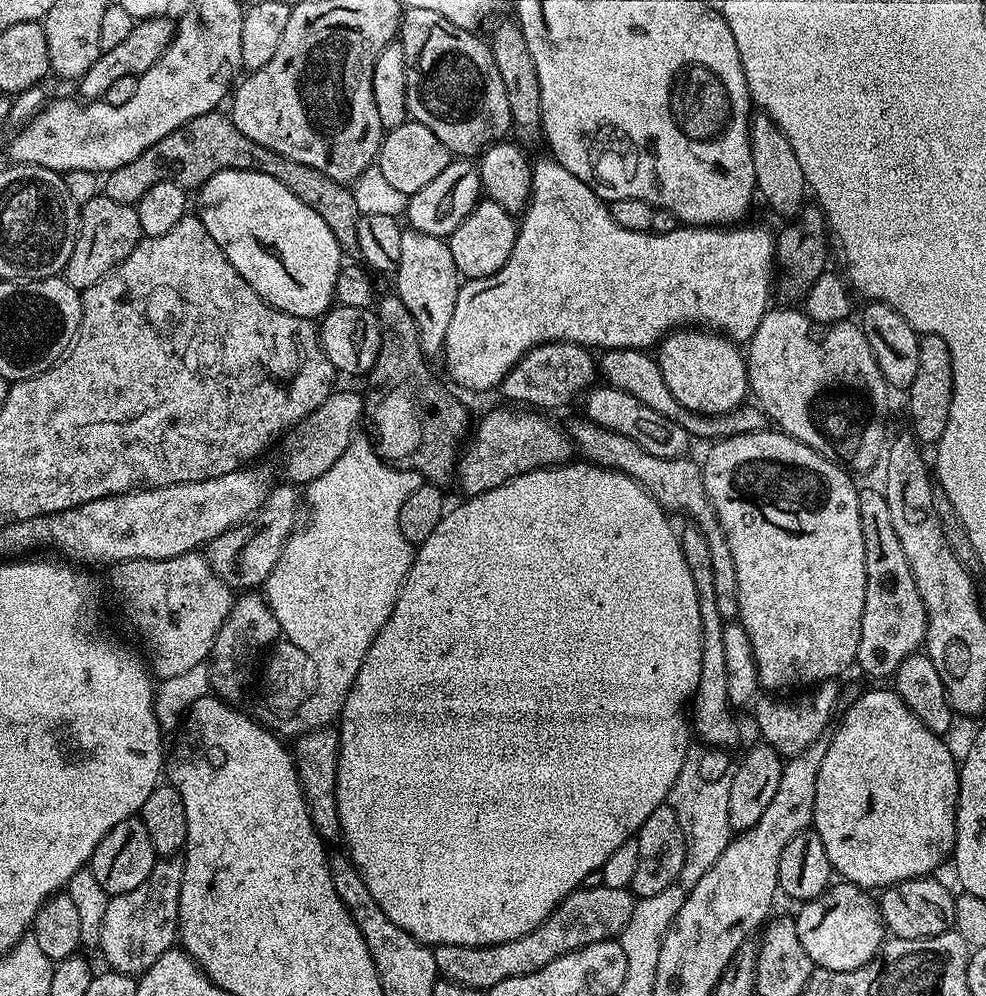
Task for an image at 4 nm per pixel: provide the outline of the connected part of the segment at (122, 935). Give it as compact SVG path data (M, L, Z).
M179 855L157 859L150 878L126 894L111 897L102 917L98 949L113 972L124 972L127 976L143 976L166 950L174 947L178 940L180 923L180 891L184 877L184 861Z

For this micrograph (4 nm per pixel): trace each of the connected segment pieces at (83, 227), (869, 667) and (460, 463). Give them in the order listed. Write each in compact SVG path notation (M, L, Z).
M103 194L90 198L90 202L80 205L80 229L62 275L77 290L94 286L94 282L101 280L106 273L113 272L128 257L140 239L140 223L133 205L114 202L114 198Z
M879 487L859 489L858 514L862 518L862 542L866 550L866 598L860 623L860 637L855 663L868 676L895 677L898 666L906 662L914 653L921 651L928 625L926 606L918 594L918 586L914 582L914 574L910 570L910 562L906 562L906 553L902 551L902 542L894 530L894 522L890 522L890 506L886 506L886 498Z
M516 406L504 407L508 408L492 408L477 424L475 421L459 453L454 480L460 483L465 497L494 490L507 480L539 468L559 468L573 459L571 435L565 429L563 432L554 421L547 420L544 417L547 415L536 410L521 410Z

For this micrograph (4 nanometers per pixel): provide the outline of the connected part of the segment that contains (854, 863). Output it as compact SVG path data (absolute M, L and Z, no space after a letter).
M876 688L873 692L864 692L844 712L844 721L836 728L836 733L828 740L828 749L822 758L822 766L818 766L818 786L814 794L814 814L812 828L822 838L822 846L826 846L826 858L830 858L833 873L847 883L857 884L865 890L883 890L891 884L900 884L903 880L913 880L919 876L935 873L936 867L944 859L953 855L956 846L956 803L960 797L960 770L958 761L951 756L943 735L934 733L921 722L916 715L902 702L895 690L888 692L884 688Z

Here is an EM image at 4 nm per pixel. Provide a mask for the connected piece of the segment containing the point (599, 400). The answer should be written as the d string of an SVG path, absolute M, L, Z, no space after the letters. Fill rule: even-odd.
M593 386L588 389L583 400L583 415L587 419L614 434L622 434L638 442L642 450L658 458L683 456L689 451L687 448L690 437L685 428L678 426L678 422L670 422L670 418L665 418L663 414L650 410L650 406L642 406L642 402L638 402L638 398L633 398L631 394L626 394L626 390L618 390L611 386Z

